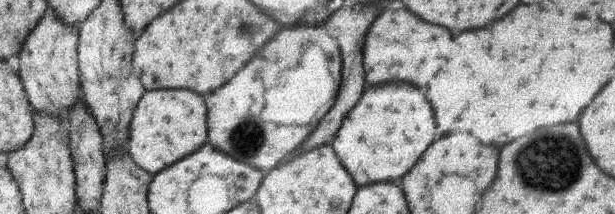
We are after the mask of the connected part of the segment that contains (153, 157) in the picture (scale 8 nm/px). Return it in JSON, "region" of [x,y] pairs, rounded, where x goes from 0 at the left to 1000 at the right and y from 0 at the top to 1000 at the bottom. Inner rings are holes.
{"region":[[[254,421],[241,430],[211,561],[208,696],[234,794],[249,818],[317,715],[338,636],[335,467],[312,421]]]}

